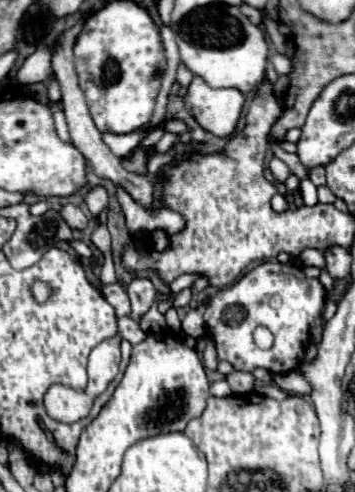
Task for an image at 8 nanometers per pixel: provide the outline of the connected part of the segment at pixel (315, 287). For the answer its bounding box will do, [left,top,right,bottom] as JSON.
[205,262,327,374]

